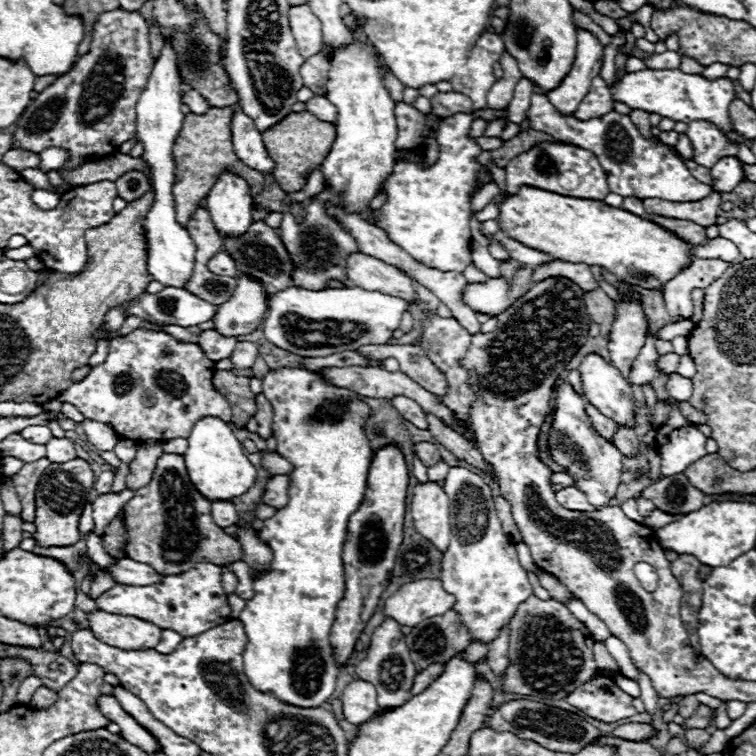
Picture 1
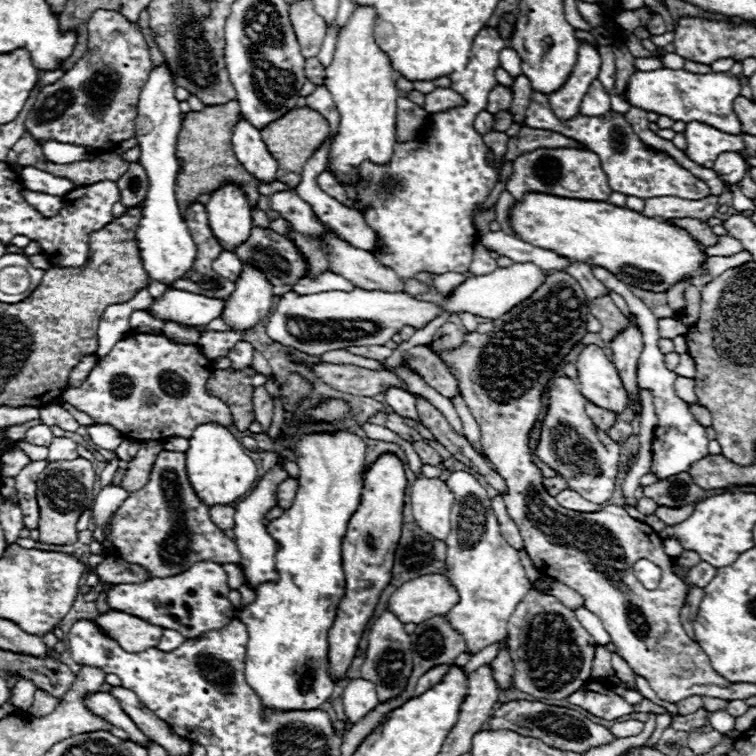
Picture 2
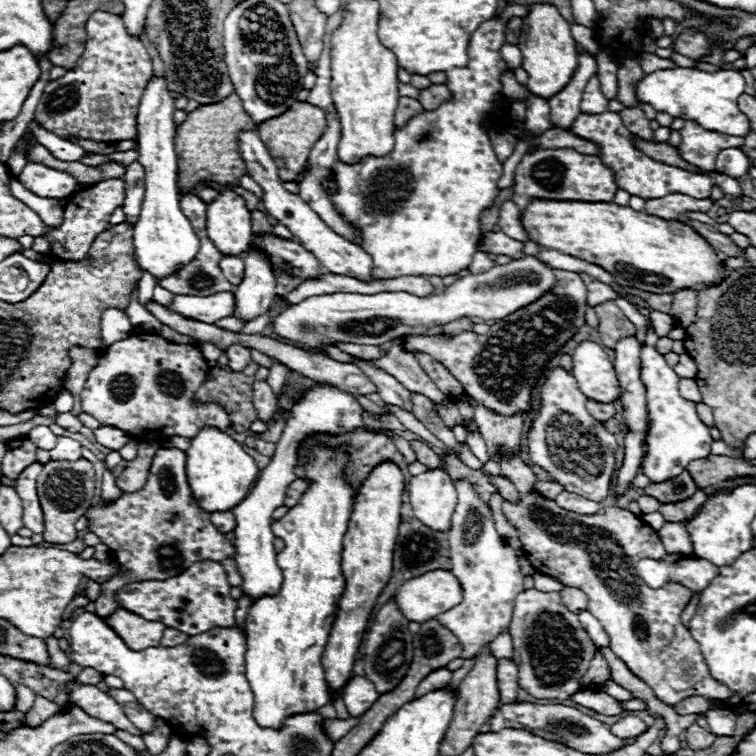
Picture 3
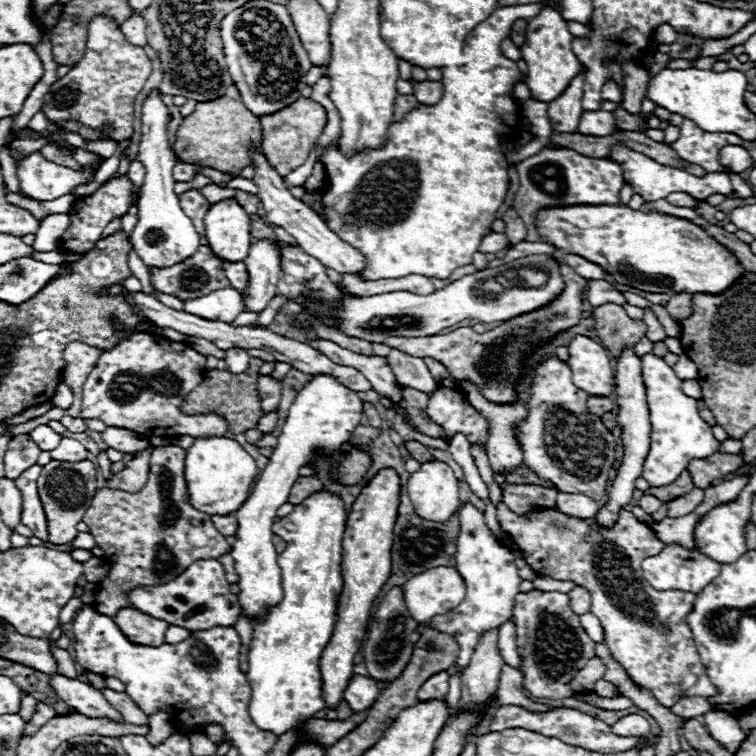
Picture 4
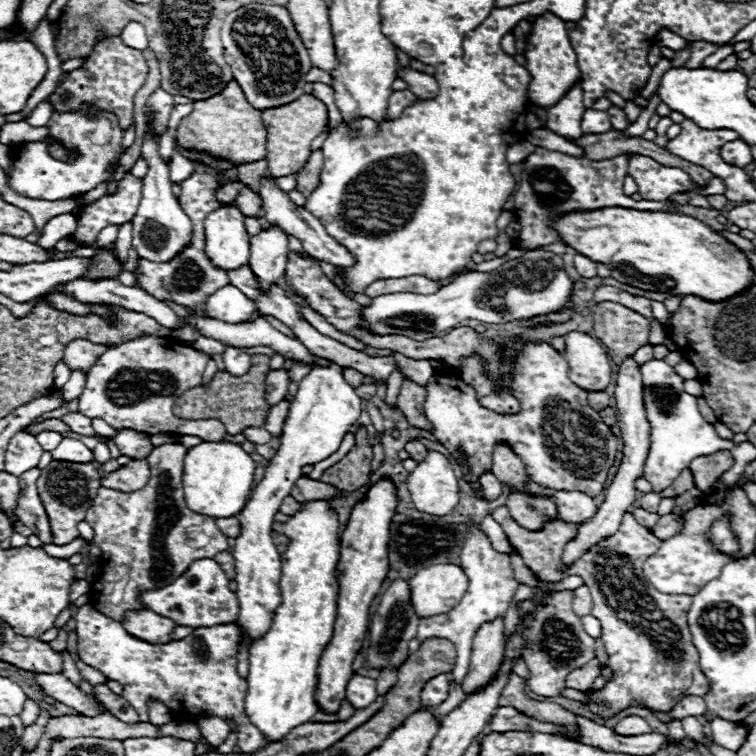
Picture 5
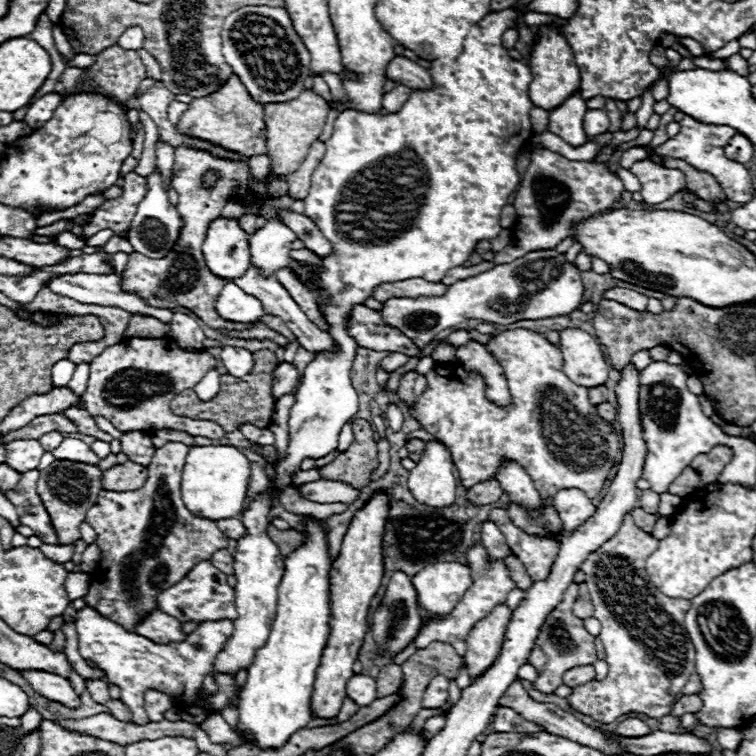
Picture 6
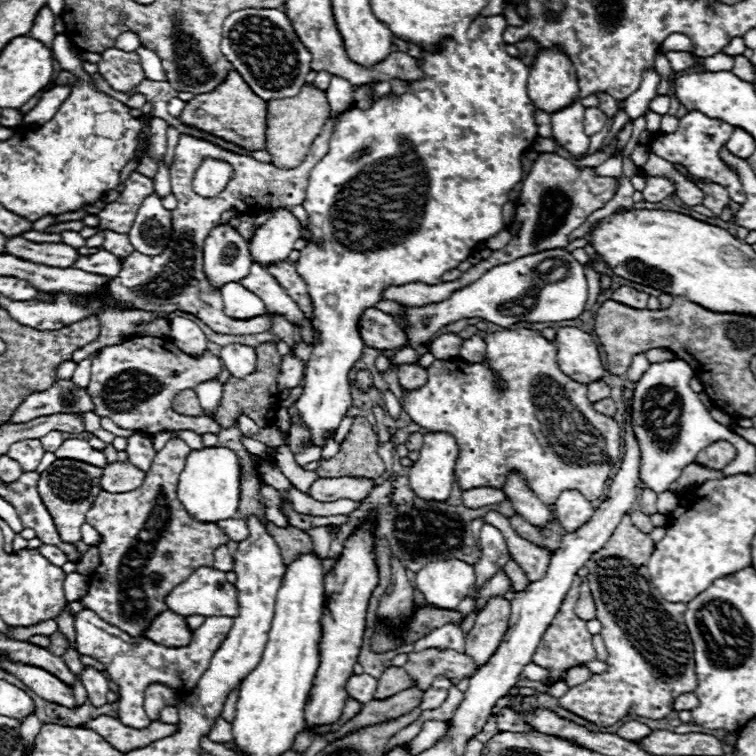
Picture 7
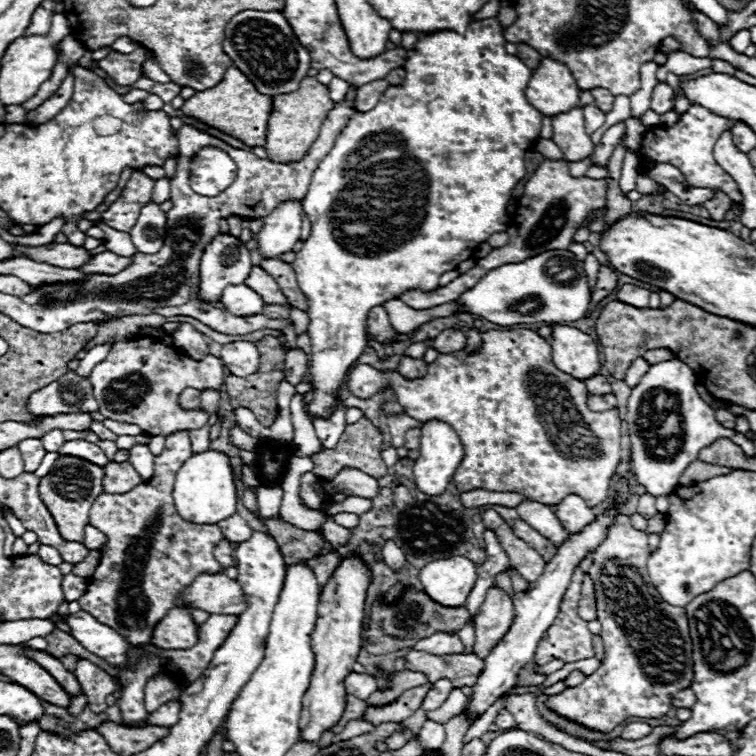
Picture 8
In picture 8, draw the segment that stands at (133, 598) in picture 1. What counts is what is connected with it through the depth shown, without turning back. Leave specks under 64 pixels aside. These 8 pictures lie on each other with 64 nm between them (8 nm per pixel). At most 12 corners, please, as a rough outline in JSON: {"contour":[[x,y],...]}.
{"contour":[[222,572],[184,588],[186,610],[208,614],[246,608],[240,584]]}

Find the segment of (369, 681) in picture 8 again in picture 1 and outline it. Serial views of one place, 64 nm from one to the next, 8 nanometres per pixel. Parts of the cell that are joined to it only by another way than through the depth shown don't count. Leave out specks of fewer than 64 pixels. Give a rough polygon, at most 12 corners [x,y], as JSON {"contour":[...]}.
{"contour":[[350,682],[340,700],[350,724],[368,722],[380,712],[376,688]]}

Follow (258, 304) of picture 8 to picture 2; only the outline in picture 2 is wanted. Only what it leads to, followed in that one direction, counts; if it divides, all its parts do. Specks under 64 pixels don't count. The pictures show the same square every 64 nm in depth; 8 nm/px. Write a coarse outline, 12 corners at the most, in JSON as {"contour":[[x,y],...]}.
{"contour":[[168,288],[146,312],[182,326],[208,324],[224,300]]}

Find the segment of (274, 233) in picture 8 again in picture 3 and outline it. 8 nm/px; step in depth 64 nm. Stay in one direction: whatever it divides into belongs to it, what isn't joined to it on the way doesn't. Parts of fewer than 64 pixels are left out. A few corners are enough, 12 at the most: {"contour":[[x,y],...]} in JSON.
{"contour":[[244,256],[234,316],[268,312],[276,278],[264,256]]}

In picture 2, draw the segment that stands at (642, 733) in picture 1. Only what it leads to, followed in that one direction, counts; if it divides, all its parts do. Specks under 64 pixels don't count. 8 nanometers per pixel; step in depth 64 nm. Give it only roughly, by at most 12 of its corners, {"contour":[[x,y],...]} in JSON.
{"contour":[[616,722],[610,732],[616,738],[640,734],[644,722]]}

